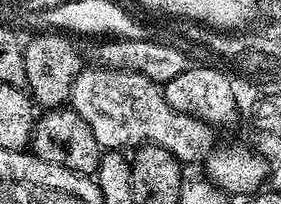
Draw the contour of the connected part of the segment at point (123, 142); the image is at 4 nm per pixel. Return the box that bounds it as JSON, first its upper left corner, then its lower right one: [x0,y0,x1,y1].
[70,66,216,165]

